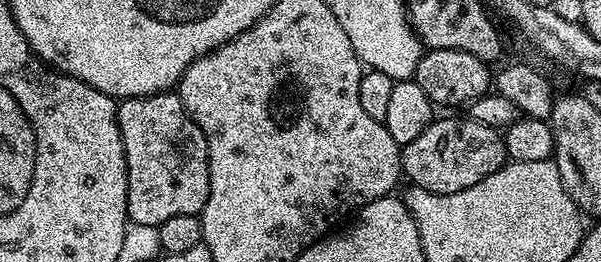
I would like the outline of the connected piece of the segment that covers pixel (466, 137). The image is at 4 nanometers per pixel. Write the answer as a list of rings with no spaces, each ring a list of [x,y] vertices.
[[[466,115],[441,117],[431,121],[420,139],[412,139],[412,143],[401,146],[403,174],[410,176],[417,188],[433,193],[464,191],[476,187],[476,183],[488,179],[488,175],[507,164],[506,142],[499,130],[476,123]]]

